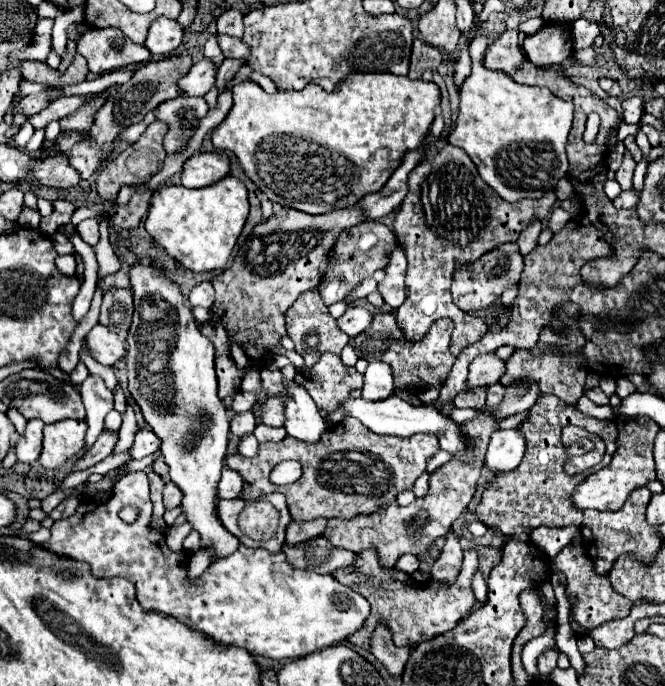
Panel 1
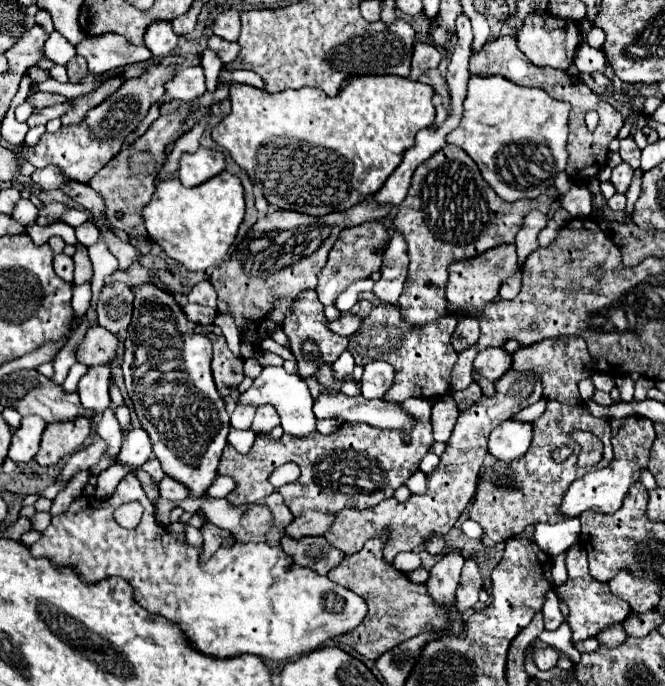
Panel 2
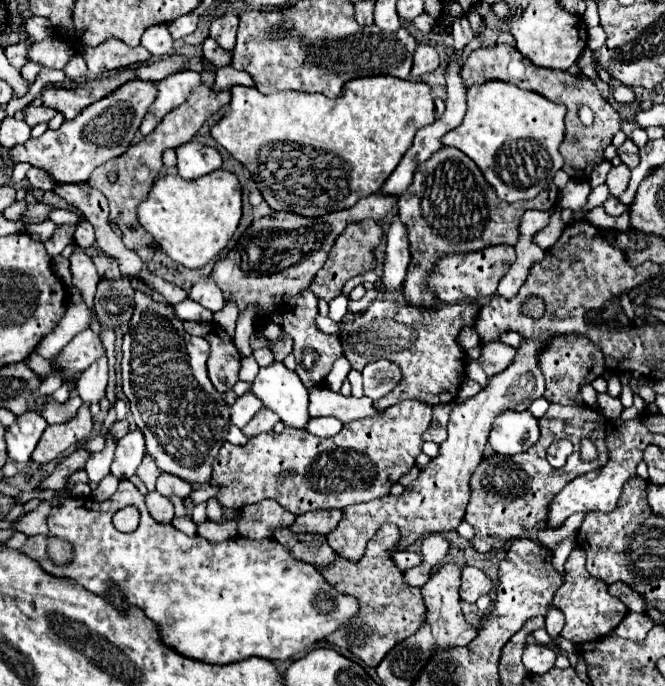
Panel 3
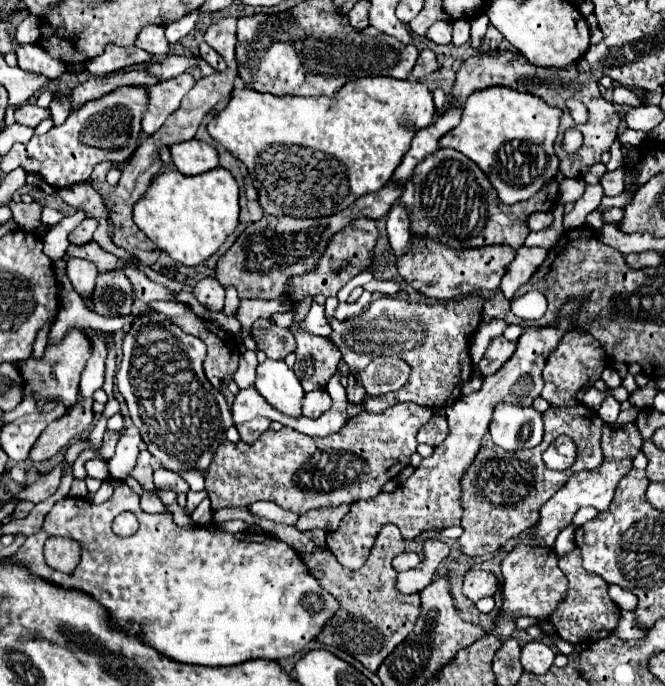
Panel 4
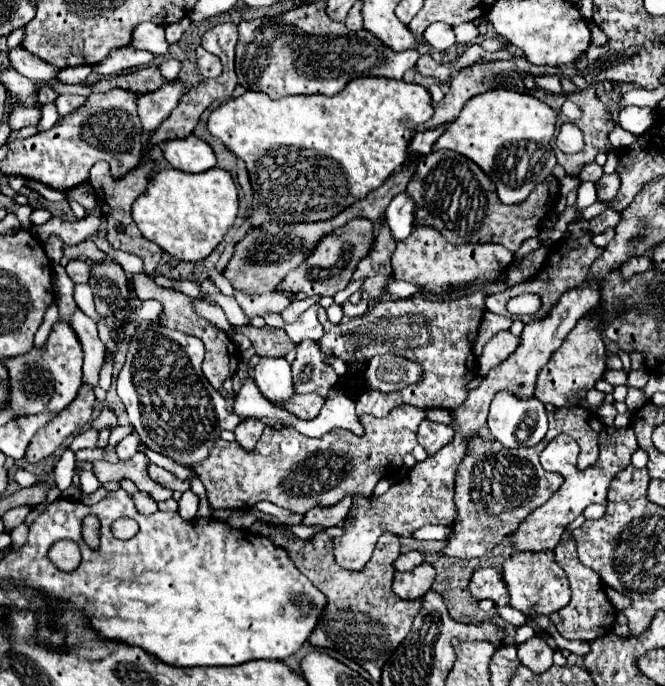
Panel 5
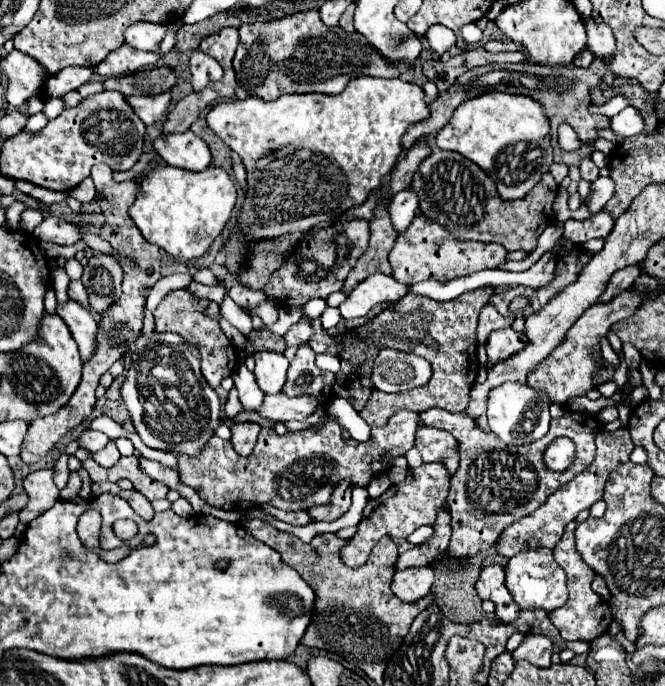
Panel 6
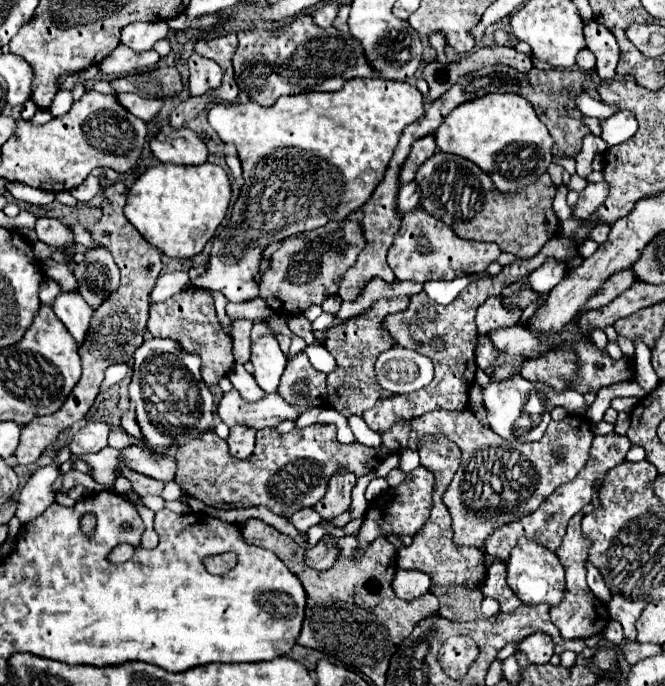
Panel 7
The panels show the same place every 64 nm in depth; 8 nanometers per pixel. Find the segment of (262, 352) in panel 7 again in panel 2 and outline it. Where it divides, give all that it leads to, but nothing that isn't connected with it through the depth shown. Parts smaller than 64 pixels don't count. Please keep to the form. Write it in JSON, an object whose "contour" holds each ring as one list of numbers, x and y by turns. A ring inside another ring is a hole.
{"contour":[[266,366,262,370,262,374,254,380,252,388,242,392,236,402,242,404,242,406,254,406,254,408,258,408,260,404,272,404,278,410,280,418,282,418,282,428,284,428,286,434,306,438,308,434,316,432,318,418,312,412,314,400,312,400,310,392,308,392,308,386,306,386,306,382,298,374,288,374,284,368]]}

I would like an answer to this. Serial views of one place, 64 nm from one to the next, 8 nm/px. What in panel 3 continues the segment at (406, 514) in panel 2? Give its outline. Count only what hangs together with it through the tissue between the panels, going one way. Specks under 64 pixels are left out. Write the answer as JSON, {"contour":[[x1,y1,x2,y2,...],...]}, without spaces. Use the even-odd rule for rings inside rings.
{"contour":[[522,342,514,362,504,372,488,378,488,386,480,390,472,400,456,404,456,410,452,410,452,422,448,422,448,440,440,444,440,454,430,466,420,472,418,480,404,492,404,496,394,498,392,494,388,494,368,504,344,508,338,526,326,536,332,550,342,558,360,560,366,542,386,522,392,522,400,528,400,540,396,544,398,550,408,550,416,544,416,540,422,540,428,534,444,534,456,530,456,526,464,518,464,510,470,500,470,480,484,458,486,440,494,420,506,410,526,410,536,398,542,398,544,376,536,364,536,354,540,352,540,348,544,348,544,344]]}

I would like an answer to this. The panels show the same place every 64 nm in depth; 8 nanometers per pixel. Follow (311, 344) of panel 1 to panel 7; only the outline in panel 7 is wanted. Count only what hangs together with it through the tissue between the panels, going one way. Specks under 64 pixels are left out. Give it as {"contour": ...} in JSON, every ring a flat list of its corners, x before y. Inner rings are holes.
{"contour":[[298,352,294,358,290,358,288,368,284,370,278,394,290,404,308,404,308,408,322,406,328,396,326,374,318,372,310,364,306,352]]}

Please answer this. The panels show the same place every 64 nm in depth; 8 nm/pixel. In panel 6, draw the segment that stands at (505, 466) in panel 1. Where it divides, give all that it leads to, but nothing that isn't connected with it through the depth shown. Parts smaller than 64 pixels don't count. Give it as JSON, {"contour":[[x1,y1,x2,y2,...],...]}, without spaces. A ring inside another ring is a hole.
{"contour":[[502,384,500,388,492,388,492,392,490,392,490,398,488,398,488,426,504,444,530,444,534,440,540,440,548,432,550,414,548,414,546,404,550,406,550,400,544,400,542,396,536,396,536,390,530,388,530,386]]}

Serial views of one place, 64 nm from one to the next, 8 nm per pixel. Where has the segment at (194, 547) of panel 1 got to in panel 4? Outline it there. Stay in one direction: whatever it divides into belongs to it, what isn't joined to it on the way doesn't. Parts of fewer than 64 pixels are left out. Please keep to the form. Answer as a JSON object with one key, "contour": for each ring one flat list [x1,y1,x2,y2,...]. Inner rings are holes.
{"contour":[[178,503,171,505,166,505,167,510,172,513,173,520,181,528,185,529,194,529,195,525,193,524,190,515,187,515,183,508,181,508]]}

